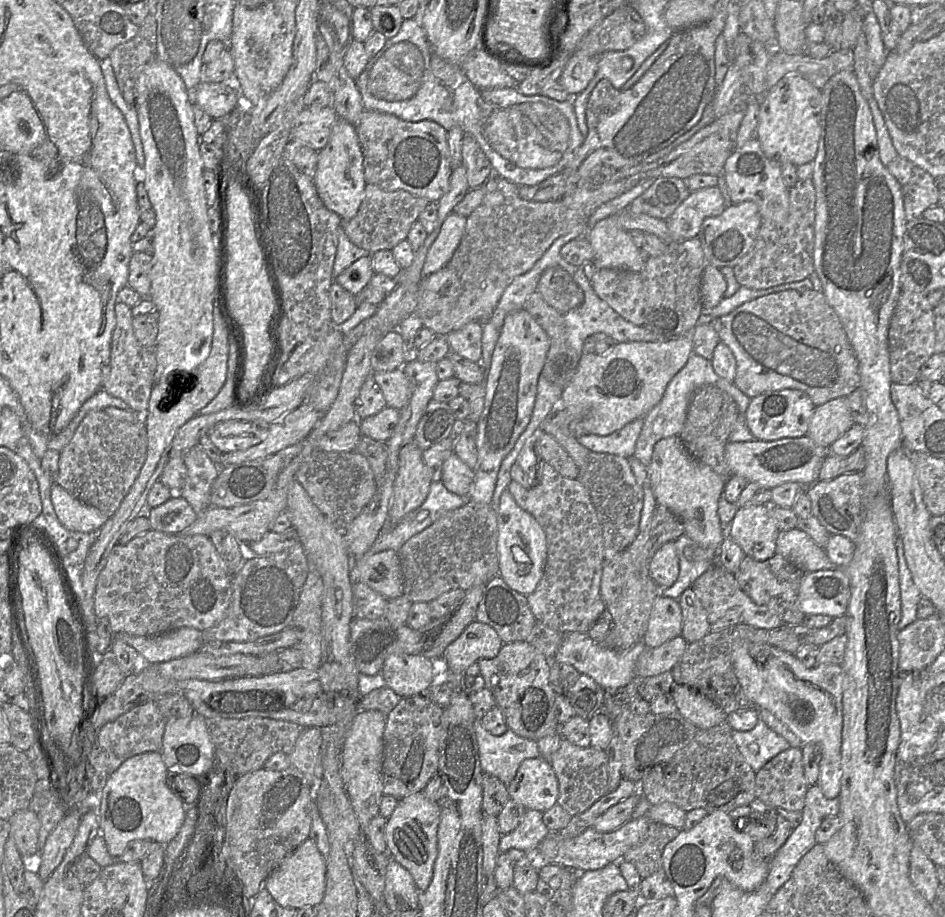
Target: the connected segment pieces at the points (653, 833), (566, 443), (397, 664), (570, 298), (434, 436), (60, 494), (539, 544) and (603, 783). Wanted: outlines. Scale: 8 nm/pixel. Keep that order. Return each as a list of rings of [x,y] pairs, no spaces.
[[[651,821],[644,837],[621,860],[632,863],[640,877],[647,878],[662,869],[663,850],[679,832],[678,828]]]
[[[552,415],[540,425],[540,432],[553,436],[578,467],[576,480],[587,490],[602,529],[604,559],[613,558],[625,550],[638,535],[643,507],[643,487],[637,484],[627,458],[587,449],[570,434],[568,427],[553,423]]]
[[[393,653],[386,657],[380,673],[386,686],[399,697],[427,692],[433,680],[434,660],[421,655]]]
[[[559,266],[549,267],[542,273],[537,291],[551,307],[563,315],[584,301],[584,293],[573,276]]]
[[[431,399],[417,425],[413,441],[421,450],[426,450],[449,438],[455,420],[448,403]]]
[[[56,483],[51,486],[51,501],[59,521],[69,531],[97,533],[109,518]]]
[[[508,489],[502,492],[496,512],[499,576],[510,588],[528,596],[535,590],[544,574],[547,560],[545,532],[536,519],[516,503]]]
[[[565,738],[549,758],[557,779],[559,794],[557,803],[572,817],[587,811],[595,802],[609,792],[608,757],[604,750],[594,747],[579,747]]]

